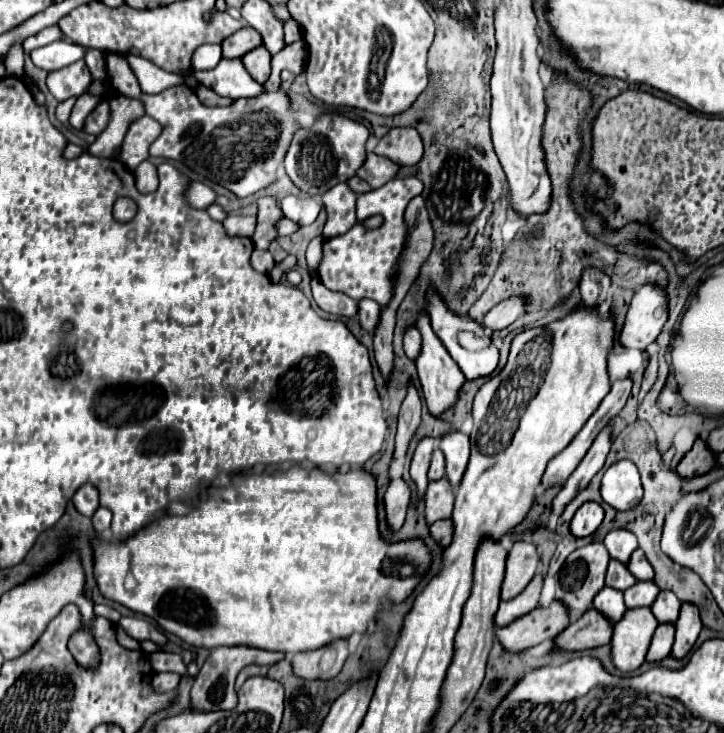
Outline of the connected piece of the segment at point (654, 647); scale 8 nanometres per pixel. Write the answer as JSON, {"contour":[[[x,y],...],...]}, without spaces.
{"contour":[[[659,624],[655,634],[653,634],[653,640],[651,640],[651,646],[649,646],[649,652],[647,652],[647,660],[649,662],[663,660],[671,652],[673,636],[675,636],[675,626],[673,624]]]}

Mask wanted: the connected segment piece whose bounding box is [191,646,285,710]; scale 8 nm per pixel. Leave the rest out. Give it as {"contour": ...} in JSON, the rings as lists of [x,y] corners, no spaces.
{"contour":[[[219,646],[209,652],[205,658],[199,674],[195,676],[195,684],[191,688],[191,702],[195,708],[201,710],[231,710],[237,704],[237,692],[235,692],[235,678],[239,670],[247,664],[275,664],[281,658],[285,658],[281,652],[267,652],[257,650],[249,646]]]}

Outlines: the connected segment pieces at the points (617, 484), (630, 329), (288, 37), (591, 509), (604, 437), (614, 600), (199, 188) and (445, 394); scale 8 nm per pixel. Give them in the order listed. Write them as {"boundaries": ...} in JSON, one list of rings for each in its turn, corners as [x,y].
{"boundaries":[[[[619,460],[613,464],[601,480],[601,496],[617,510],[635,508],[643,496],[637,466],[631,460]]],[[[655,282],[643,284],[629,306],[625,326],[619,334],[619,340],[627,348],[645,350],[663,330],[667,322],[667,292]]],[[[291,18],[291,20],[287,20],[287,24],[285,24],[285,42],[291,44],[291,42],[295,42],[295,40],[301,40],[301,26]]],[[[585,502],[571,520],[571,532],[577,538],[593,534],[603,520],[603,508],[597,502]]],[[[609,420],[609,424],[605,424],[605,428],[597,434],[597,438],[593,440],[593,446],[589,448],[589,452],[585,454],[581,464],[575,468],[575,472],[567,478],[567,482],[563,484],[557,498],[553,500],[553,512],[555,514],[561,514],[565,504],[571,498],[575,498],[589,484],[589,480],[603,468],[611,440],[613,440],[613,420]]],[[[603,586],[601,592],[597,592],[593,606],[599,612],[605,612],[605,616],[611,622],[619,622],[621,616],[625,614],[625,610],[627,610],[625,604],[623,604],[623,592],[617,592],[615,588],[609,588],[609,586]]],[[[189,182],[187,190],[185,190],[185,200],[187,200],[187,204],[189,204],[191,208],[203,210],[203,208],[207,208],[209,204],[213,204],[215,192],[213,192],[209,186],[201,184],[201,182]]],[[[425,310],[419,312],[419,318],[417,318],[417,330],[421,332],[421,352],[419,356],[415,358],[415,364],[417,364],[417,372],[419,372],[419,380],[421,380],[421,388],[423,388],[423,396],[425,396],[425,402],[431,410],[433,416],[441,416],[441,412],[449,406],[455,404],[457,400],[457,392],[459,388],[463,386],[465,382],[465,376],[463,372],[459,370],[457,362],[449,356],[449,352],[445,350],[445,346],[441,344],[441,340],[437,340],[437,336],[433,336],[433,330],[429,328],[429,316],[425,314]]]]}

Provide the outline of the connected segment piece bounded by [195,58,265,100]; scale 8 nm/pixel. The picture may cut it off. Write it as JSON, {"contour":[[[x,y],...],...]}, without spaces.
{"contour":[[[223,58],[213,70],[195,72],[195,76],[203,86],[233,100],[259,96],[261,92],[265,92],[265,86],[257,84],[249,76],[239,58]]]}

